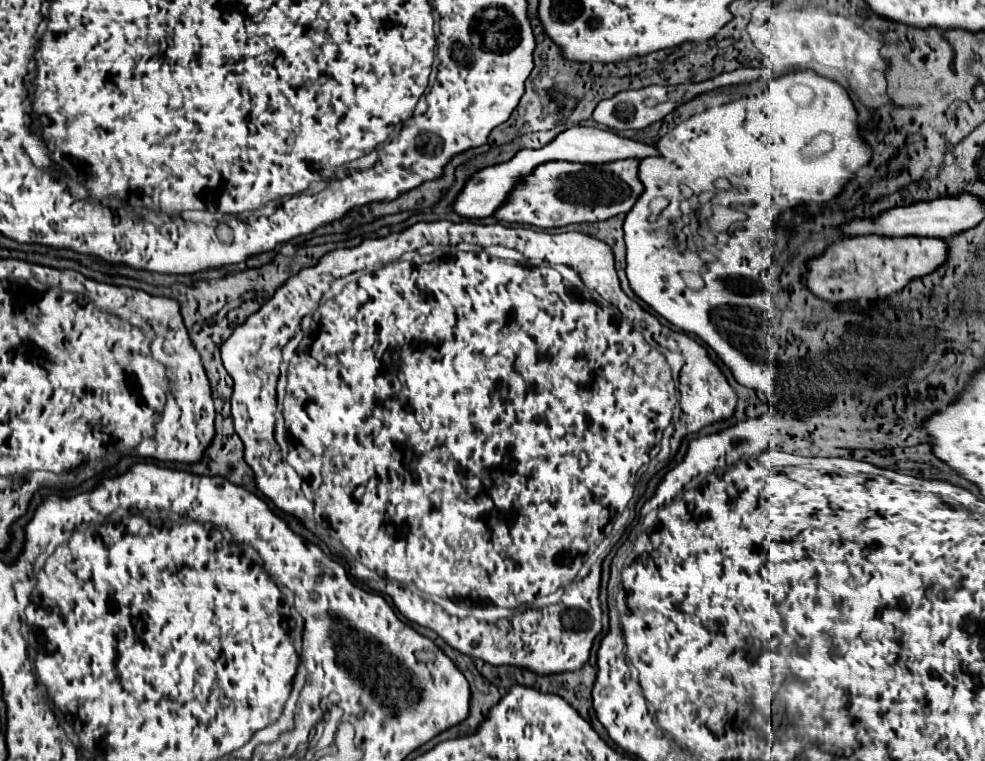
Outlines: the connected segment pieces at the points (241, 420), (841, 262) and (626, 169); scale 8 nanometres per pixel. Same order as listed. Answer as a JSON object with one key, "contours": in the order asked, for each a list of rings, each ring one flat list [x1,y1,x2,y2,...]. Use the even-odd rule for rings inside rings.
{"contours":[[[465,220,465,221,463,221,463,223,453,223,453,222,451,222,451,221,434,221,434,222,424,222,424,221,421,221,421,222,417,222,417,223,415,223,415,224,414,224,414,225,411,225,411,227,407,227,407,229,405,229,405,231,399,231,399,233,389,233,389,235,387,235,387,237,379,237,379,239,363,239,363,241,361,241,361,243,359,243,359,245,357,245,357,247,345,247,345,249,337,249,337,251,331,251,331,253,327,253,327,255,325,255,325,257,321,257,321,259,319,259,319,263,317,263,317,265,315,265,315,267,305,267,305,269,301,269,301,271,299,271,299,273,297,273,297,275,293,275,293,277,289,277,289,279,287,279,287,281,285,281,285,283,283,283,283,285,281,285,281,287,279,287,279,289,277,289,277,291,275,291,275,295,273,295,273,297,271,297,271,299,269,299,269,301,267,301,267,303,265,303,265,305,263,305,263,307,261,307,261,309,259,309,259,311,257,311,257,313,253,313,253,315,249,315,249,319,247,319,247,321,245,321,245,323,241,323,241,327,235,327,235,331,233,331,233,335,231,335,231,337,229,337,229,339,227,339,227,341,225,341,225,343,221,343,221,359,223,359,223,365,225,365,225,369,227,369,227,373,229,373,229,375,231,375,231,377,233,377,233,381,235,381,235,387,233,387,233,395,231,395,231,413,233,413,233,423,235,423,235,433,237,433,237,435,239,435,239,437,240,437,240,439,241,439,241,441,243,441,243,443,245,443,245,461,247,461,247,465,249,465,249,467,251,467,251,469,253,469,253,473,255,473,255,485,257,485,257,489,259,489,259,491,261,491,261,493,263,493,263,495,265,495,265,497,269,497,269,499,271,499,271,501,273,501,273,503,275,503,275,505,277,505,277,499,279,499,279,501,281,501,281,503,279,503,279,505,277,505,277,509,279,509,279,507,287,507,287,509,281,509,281,511,283,511,283,513,287,513,287,515,293,515,293,516,295,516,295,517,297,517,297,519,299,519,299,521,301,521,301,523,303,523,303,525,305,525,305,527,307,527,307,529,311,529,311,531,313,531,313,533,315,533,315,535,317,535,317,537,321,537,321,539,323,539,323,541,325,541,325,545,327,545,327,547,331,547,331,551,333,551,333,553,337,553,337,555,341,555,341,557,345,557,345,561,347,561,347,565,349,565,349,569,351,569,351,575,353,575,353,577,357,577,357,579,359,579,359,581,365,581,365,583,367,583,367,585,369,585,369,587,371,587,371,589,375,589,375,591,379,591,379,593,383,593,383,595,389,595,389,597,391,597,391,599,393,599,393,603,395,603,395,607,397,607,397,609,399,609,399,613,401,613,401,615,405,615,405,617,407,617,407,619,409,619,409,621,411,621,411,623,417,623,417,625,421,625,421,627,427,627,427,629,431,629,431,631,435,631,435,633,437,633,437,635,439,635,439,637,441,637,441,639,445,639,445,641,447,641,447,643,449,643,449,645,451,645,451,647,453,647,453,649,457,649,457,651,461,651,461,653,465,653,465,655,469,655,469,657,475,657,475,659,483,659,483,661,485,661,485,663,491,663,491,665,515,665,515,667,523,667,523,669,529,669,529,671,533,671,533,673,537,673,537,675,553,675,553,673,565,673,565,671,577,671,577,669,581,669,581,667,583,667,583,665,585,665,585,663,587,663,587,661,589,661,589,655,591,655,591,647,593,647,593,641,595,641,595,637,597,637,597,635,599,635,599,633,601,633,601,631,603,631,603,625,601,625,601,613,603,613,603,611,601,611,601,603,599,603,599,583,601,583,601,571,602,571,602,567,601,567,601,562,597,562,597,563,595,563,595,564,594,564,594,565,593,565,593,566,592,566,592,568,591,568,591,570,590,570,590,573,589,573,589,574,588,574,588,575,587,575,587,576,586,576,586,577,585,577,585,579,582,579,582,580,574,580,574,581,573,581,573,579,575,579,575,577,577,577,577,575,575,575,575,569,573,569,573,567,571,567,571,563,573,563,573,559,577,559,577,555,579,555,579,559,581,559,581,561,587,561,587,557,589,557,589,555,591,555,591,553,593,553,593,551,595,551,595,549,597,549,597,545,599,545,599,543,601,543,601,541,603,541,603,533,605,533,605,527,607,527,607,525,609,525,609,523,613,523,613,521,615,521,615,519,616,519,616,518,617,518,617,517,618,517,618,516,619,516,619,515,620,515,620,514,621,514,621,513,624,513,624,512,623,512,623,511,625,511,625,509,627,509,627,505,629,505,629,501,631,501,631,499,633,499,633,491,635,491,635,483,633,483,633,481,637,481,637,475,639,475,639,473,641,473,641,469,647,469,647,465,649,465,649,463,651,463,651,459,655,459,655,457,656,457,656,459,657,459,657,462,664,462,664,463,666,463,666,462,668,462,668,461,669,461,669,460,670,460,670,457,671,457,671,455,672,455,672,456,674,456,674,455,675,455,675,453,677,453,677,449,679,449,679,443,681,443,681,441,683,441,683,437,687,437,687,435,691,435,691,433,697,433,697,431,701,431,701,429,703,429,703,427,705,427,705,425,711,425,711,423,715,423,715,421,721,421,721,419,729,419,729,417,731,417,731,415,733,415,733,411,735,411,735,405,737,405,737,395,735,395,735,391,733,391,733,389,731,389,731,385,729,385,729,383,727,383,727,379,725,379,725,375,723,375,723,373,721,373,721,371,719,371,719,367,717,367,717,365,715,365,715,363,713,363,713,361,711,361,711,359,709,359,709,355,707,355,707,351,705,351,705,349,703,349,703,347,701,347,701,345,699,345,699,343,697,343,697,341,693,341,693,339,691,339,691,337,687,337,687,335,681,335,681,333,667,333,667,331,671,331,671,329,667,329,667,327,659,327,659,329,653,329,653,331,659,331,659,333,657,333,657,337,659,337,659,341,657,341,657,343,659,343,659,345,663,345,663,347,661,347,661,348,660,348,660,347,658,347,658,346,657,346,657,345,654,345,654,346,655,346,655,347,653,347,653,345,651,345,651,343,647,343,647,339,645,339,645,337,643,337,643,333,641,333,641,331,637,331,637,329,635,329,635,327,633,327,633,325,631,325,631,323,629,323,629,321,627,321,627,319,625,319,625,317,623,317,623,315,621,315,621,313,623,313,623,315,625,315,625,317,627,317,627,319,629,319,629,321,633,321,633,323,637,323,637,325,641,325,641,327,643,327,643,329,647,329,647,331,651,331,651,319,649,319,649,313,645,313,645,311,643,311,643,309,641,309,641,307,639,307,639,305,637,305,637,303,635,303,635,301,631,301,631,299,629,299,629,297,627,297,627,295,625,295,625,293,623,293,623,289,621,289,621,285,619,285,619,277,617,277,617,271,615,271,615,265,613,265,613,251,611,251,611,247,609,247,609,245,607,245,607,243,601,243,601,241,599,241,599,239,593,239,593,237,589,237,589,235,585,235,585,233,579,233,579,231,567,231,567,233,557,233,557,235,551,235,551,233,545,233,545,231,535,231,535,229,527,229,527,227,505,227,505,225,504,225,504,224,501,224,501,223,499,223,499,222,497,222,497,223,493,223,493,225,481,225,481,223,471,223,471,221,469,221,469,220],[362,271,365,271,365,272,367,272,367,273,365,273,365,275,359,275,359,277,357,277,357,279,355,279,355,281,351,281,351,283,347,283,347,285,345,285,345,287,343,287,343,291,341,291,341,293,339,293,339,295,335,295,335,297,333,297,333,299,327,299,327,301,325,301,325,303,323,303,323,307,321,307,321,313,319,313,319,315,317,315,317,319,315,319,315,325,313,325,313,327,311,327,311,329,307,329,307,331,305,331,305,334,304,334,304,332,303,332,303,331,302,331,302,330,300,330,300,331,299,331,299,325,301,325,301,319,303,319,303,317,305,317,305,307,307,307,307,313,309,313,309,311,315,311,315,309,317,309,317,303,319,303,319,299,321,299,321,295,323,295,323,293,325,293,325,291,327,291,327,289,329,289,329,285,331,285,331,281,333,281,333,279,337,279,337,277,343,277,343,275,349,275,349,273,357,273,357,272,362,272],[283,347,297,347,297,351,295,351,295,355,293,355,293,359,291,359,291,361,289,361,289,367,287,367,287,379,286,379,286,376,285,376,285,375,286,375,286,367,285,367,285,369,283,369,283,368,281,368,281,372,280,372,280,376,279,376,279,365,281,365,281,349,283,349],[673,407,675,407,675,409,674,409,674,410,676,410,676,411,677,411,677,410,678,410,678,411,679,411,679,412,680,412,680,413,678,413,678,415,680,415,680,414,681,414,681,413,682,413,682,411,681,411,681,409,683,409,683,415,681,415,681,425,679,425,679,427,677,427,677,429,675,429,675,433,673,433,673,432,674,432,674,426,673,426,673,425,672,425,672,424,671,424,671,425,669,425,669,423,671,423,671,417,673,417],[477,569,479,569,479,571,483,571,483,573,485,573,485,577,487,577,487,581,485,581,485,585,483,585,483,587,481,587,481,589,477,589,477,591,473,591,473,587,477,587,477,583,479,583,479,577,475,577,475,571,477,571],[561,587,565,587,565,595,563,595,563,599,561,599,561,603,557,603,557,605,551,605,551,607,543,607,543,609,525,609,525,608,523,608,523,605,529,605,529,603,533,603,533,601,535,601,535,599,537,599,537,597,545,597,545,595,547,595,547,593,555,593,555,591,557,591,557,589,561,589]],[[879,235,847,237,841,241,835,241,821,255,807,261,805,287,809,287,809,291,813,291,819,299,829,299,829,303,849,301,849,299,879,299,879,297,901,291,913,277,931,273,945,259,947,259,947,243,943,239,927,239,927,237,889,239,889,237,879,237]],[[625,159,625,161,613,161,613,163,603,163,603,165,581,165,581,163,543,163,525,179,525,183,517,183,513,189,513,195,505,199,503,207,497,207,493,217,497,221,507,221,507,223,527,223,539,229,551,229,551,227,563,227,569,223,585,223,585,221,603,221,609,217,615,217,619,213,627,213,637,197,643,193,643,185,637,177,637,167,639,161,635,159]]]}

